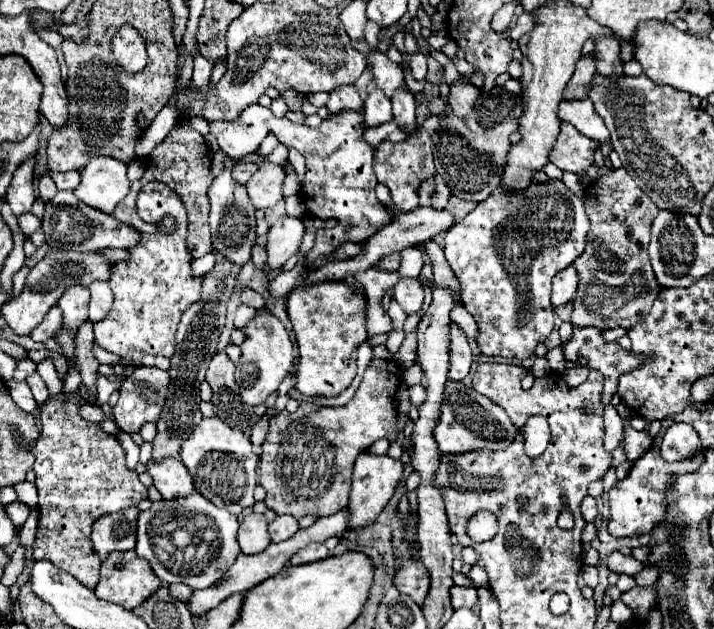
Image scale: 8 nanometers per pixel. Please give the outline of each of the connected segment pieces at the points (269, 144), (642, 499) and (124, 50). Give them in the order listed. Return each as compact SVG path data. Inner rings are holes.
M270 133L258 148L260 159L263 161L265 156L272 152L279 144L277 138Z
M670 418L662 420L662 430L660 436L654 440L652 448L634 462L630 474L624 480L618 480L614 488L608 492L608 532L614 538L628 538L628 536L640 536L648 534L664 516L666 516L666 482L672 478L672 474L688 472L698 466L698 458L688 458L682 462L666 462L660 458L660 440L664 432L670 428Z
M122 26L112 40L112 52L118 64L122 64L130 74L144 70L146 66L146 46L140 34L132 26Z

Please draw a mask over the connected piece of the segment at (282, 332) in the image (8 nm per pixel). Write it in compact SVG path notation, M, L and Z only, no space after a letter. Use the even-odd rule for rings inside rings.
M258 312L242 328L242 332L246 334L246 338L240 344L242 358L240 358L240 364L236 366L236 382L240 386L242 400L250 406L256 406L256 404L264 402L272 392L276 392L280 382L284 380L284 376L290 372L290 368L294 364L294 346L288 338L286 328L282 326L282 322L268 312Z

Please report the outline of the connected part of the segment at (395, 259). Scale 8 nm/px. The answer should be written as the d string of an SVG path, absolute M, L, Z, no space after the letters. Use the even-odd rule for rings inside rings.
M388 254L388 258L380 260L380 266L374 266L376 270L388 270L388 272L396 272L400 268L400 254Z

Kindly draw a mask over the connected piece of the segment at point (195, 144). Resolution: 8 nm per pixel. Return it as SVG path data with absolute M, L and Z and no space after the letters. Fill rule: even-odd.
M180 120L178 126L172 128L172 132L166 136L162 144L158 144L152 150L148 170L146 170L148 182L166 182L176 194L180 194L180 200L184 200L186 214L190 220L188 226L188 252L192 258L202 258L204 254L212 252L212 240L210 240L210 226L208 226L208 186L212 184L210 176L210 150L204 144L202 134L198 134L188 120Z

